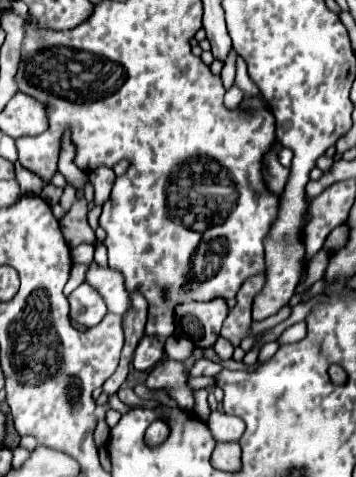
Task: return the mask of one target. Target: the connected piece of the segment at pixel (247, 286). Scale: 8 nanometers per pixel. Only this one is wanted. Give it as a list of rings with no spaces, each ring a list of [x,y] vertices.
[[[264,276],[248,278],[236,294],[236,306],[228,312],[228,318],[224,320],[222,336],[228,338],[234,346],[240,346],[240,340],[246,338],[246,332],[252,322],[252,316],[250,316],[252,298],[258,294],[258,288],[262,288],[262,284],[264,284]]]

